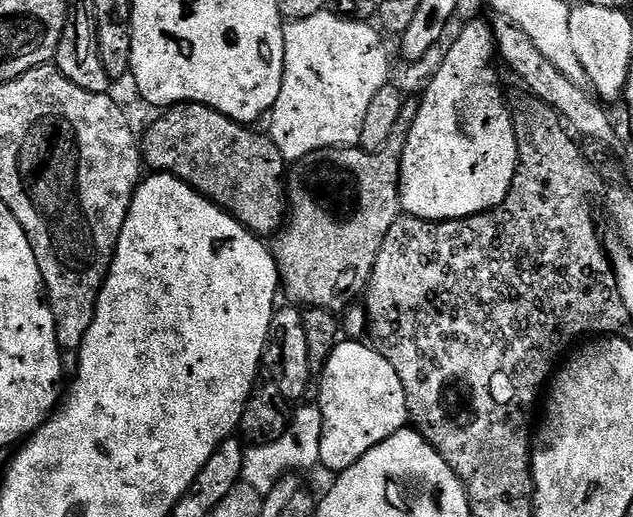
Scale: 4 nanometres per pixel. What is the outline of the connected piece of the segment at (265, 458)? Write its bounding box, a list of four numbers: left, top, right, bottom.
[241,405,321,496]

